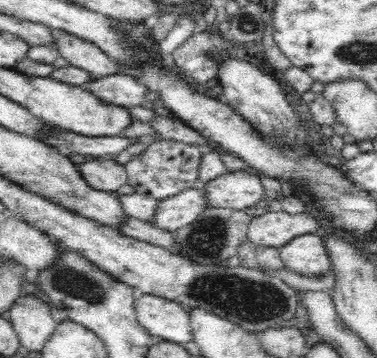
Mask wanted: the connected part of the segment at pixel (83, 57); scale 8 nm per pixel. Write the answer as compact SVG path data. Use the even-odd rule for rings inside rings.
M51 30L52 42L72 66L85 70L92 78L118 73L118 65L93 42L60 30Z

